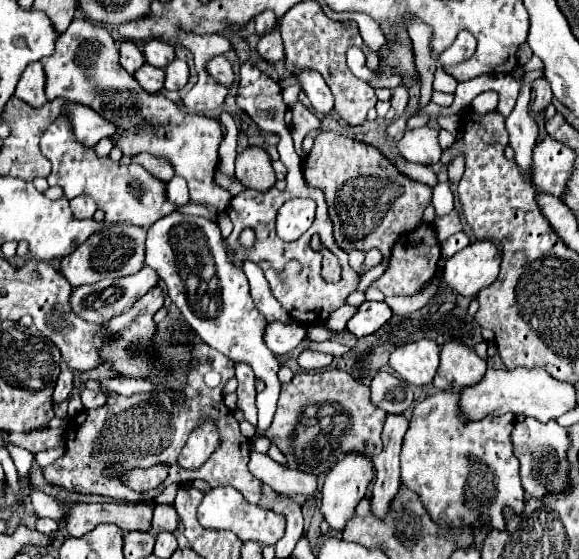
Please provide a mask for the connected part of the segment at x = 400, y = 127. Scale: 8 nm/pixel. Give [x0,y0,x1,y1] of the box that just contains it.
[385,107,421,141]

